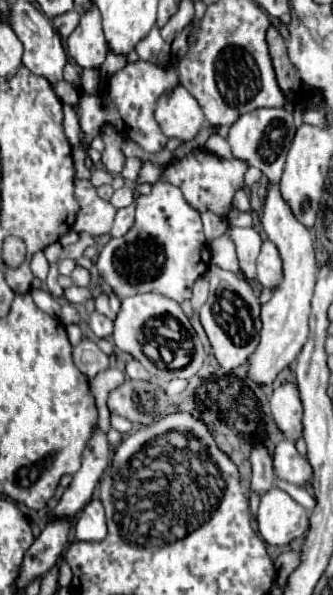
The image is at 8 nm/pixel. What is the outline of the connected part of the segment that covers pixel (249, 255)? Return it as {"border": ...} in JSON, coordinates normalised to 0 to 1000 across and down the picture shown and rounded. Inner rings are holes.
{"border":[[[688,382],[682,395],[712,415],[712,432],[724,442],[724,455],[742,469],[766,469],[766,439],[772,425],[784,422],[784,398],[766,385],[730,385],[730,382]]]}

